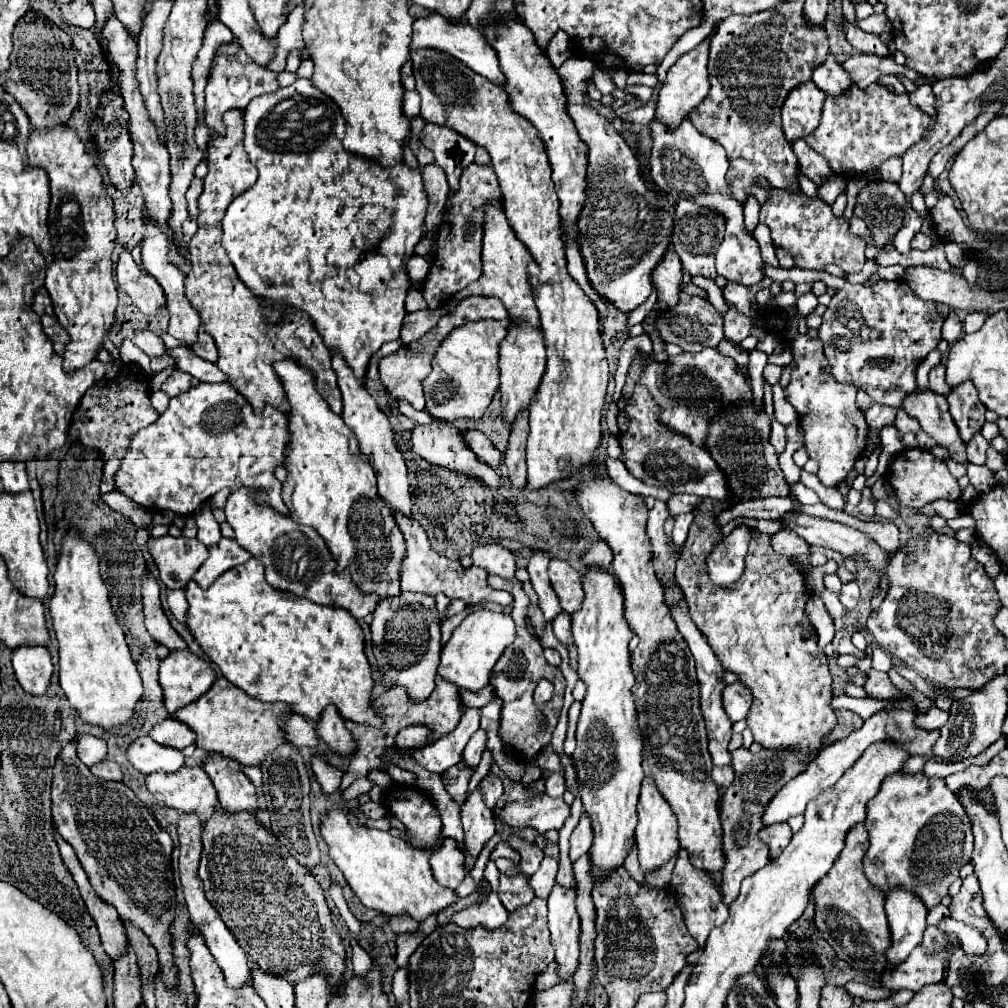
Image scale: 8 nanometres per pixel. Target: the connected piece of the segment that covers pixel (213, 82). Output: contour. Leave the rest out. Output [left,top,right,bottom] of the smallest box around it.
[206,55,278,133]

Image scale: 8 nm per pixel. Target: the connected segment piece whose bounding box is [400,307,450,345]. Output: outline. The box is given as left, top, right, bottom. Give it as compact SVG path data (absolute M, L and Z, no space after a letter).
M438 307L432 311L416 311L416 313L408 313L404 317L404 325L402 325L402 333L400 333L400 341L404 345L420 339L424 333L428 333L428 329L432 329L432 325L436 325L436 321L442 317L442 313L450 311L448 307Z

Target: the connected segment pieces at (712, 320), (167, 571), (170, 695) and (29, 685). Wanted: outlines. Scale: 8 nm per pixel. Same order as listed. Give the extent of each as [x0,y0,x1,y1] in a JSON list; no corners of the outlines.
[[656,293,724,351],[148,535,208,589],[158,649,216,713],[12,645,52,693]]

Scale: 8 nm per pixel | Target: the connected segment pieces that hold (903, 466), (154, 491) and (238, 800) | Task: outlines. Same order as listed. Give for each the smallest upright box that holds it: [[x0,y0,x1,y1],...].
[[888,449,962,509],[116,383,288,515],[202,753,256,815]]

